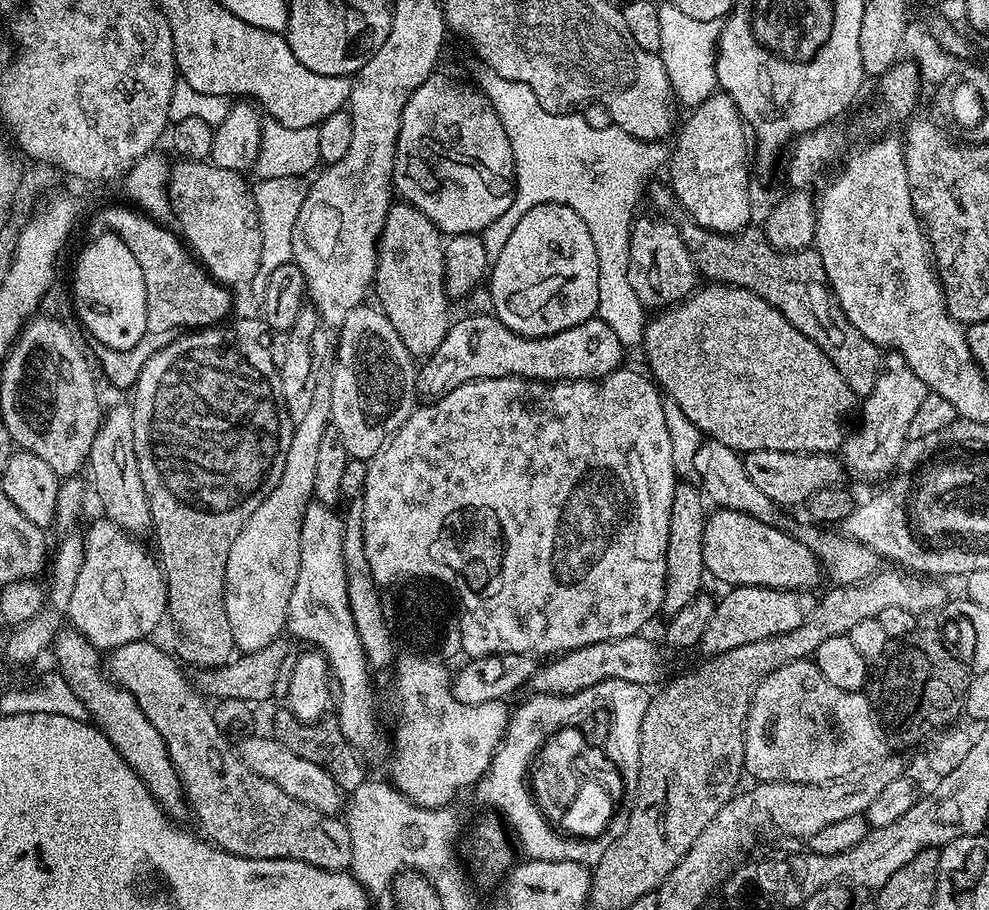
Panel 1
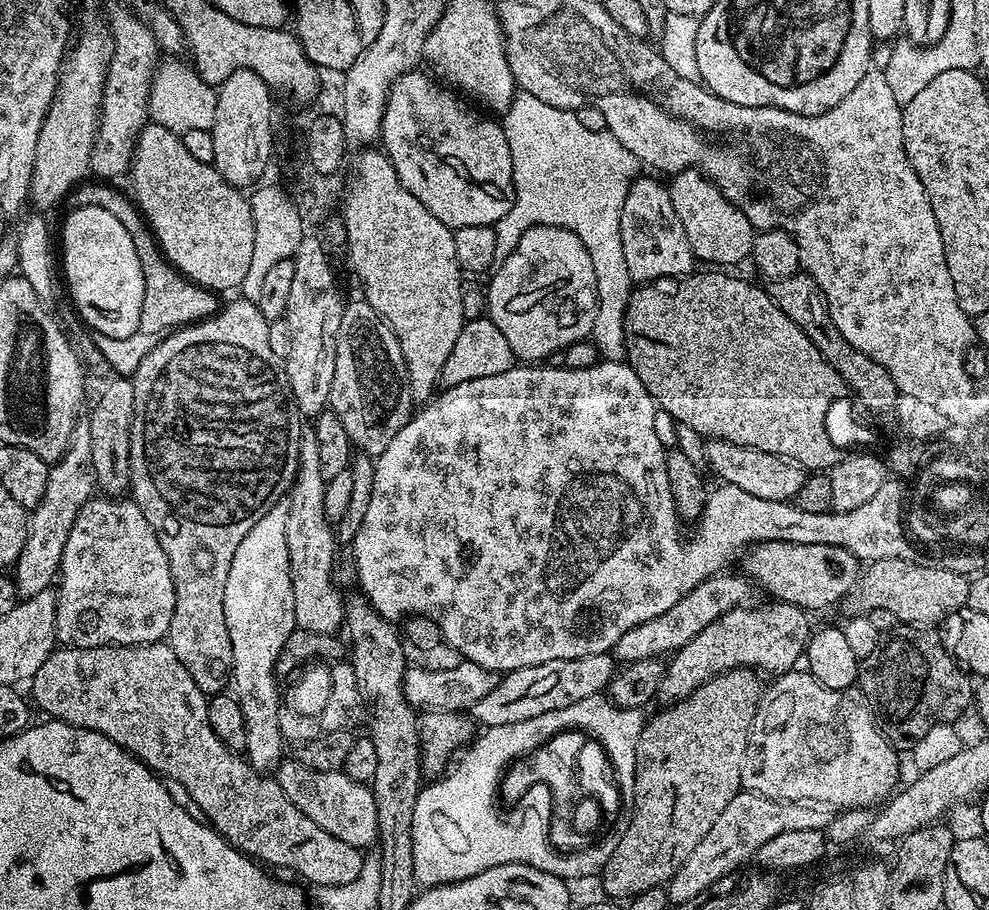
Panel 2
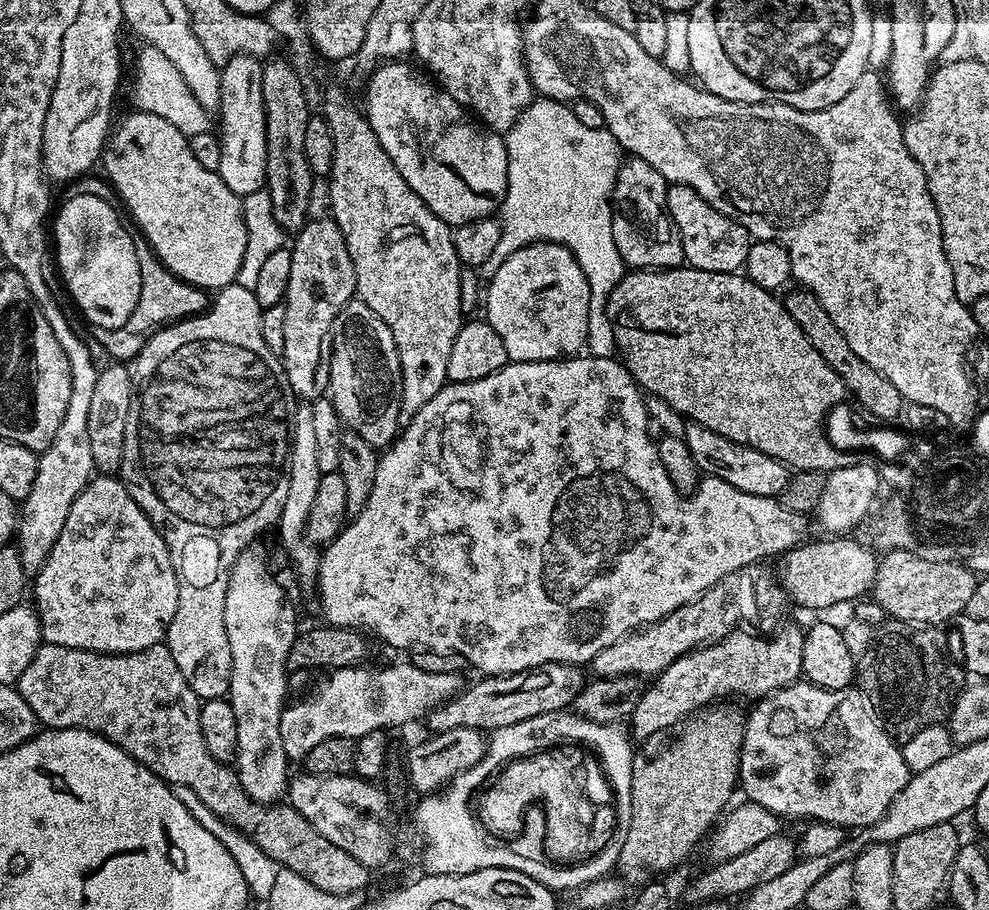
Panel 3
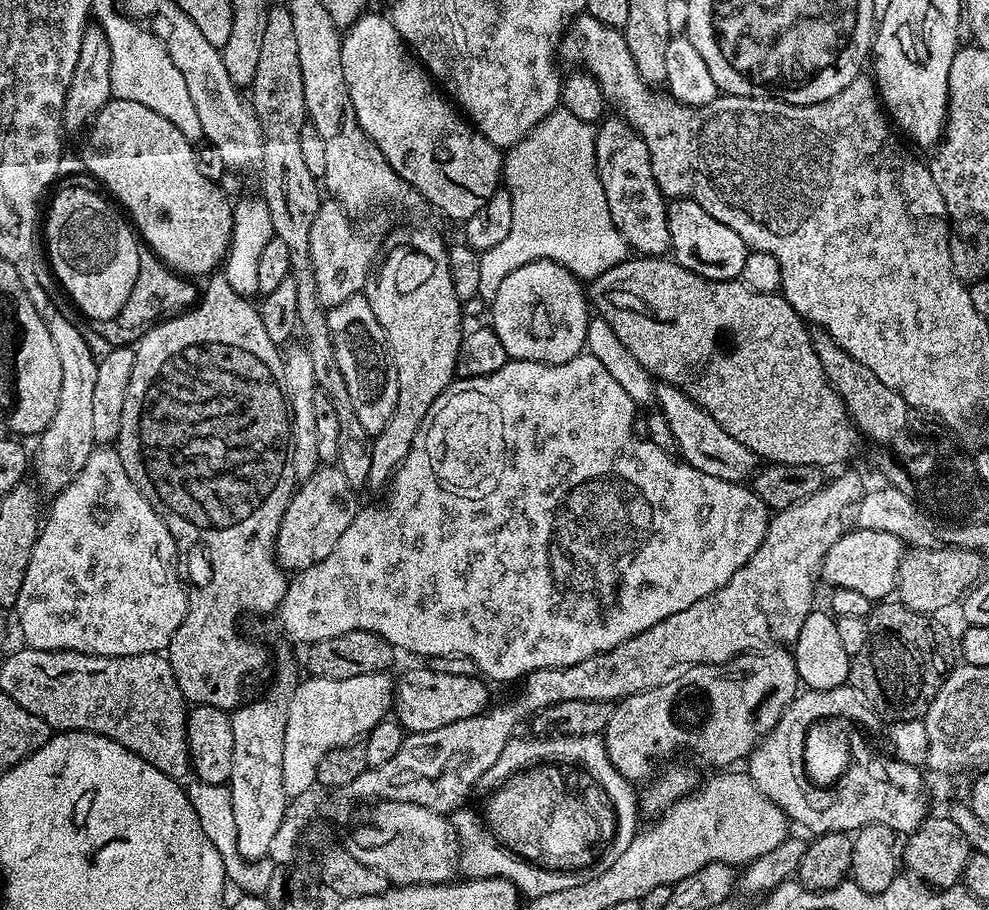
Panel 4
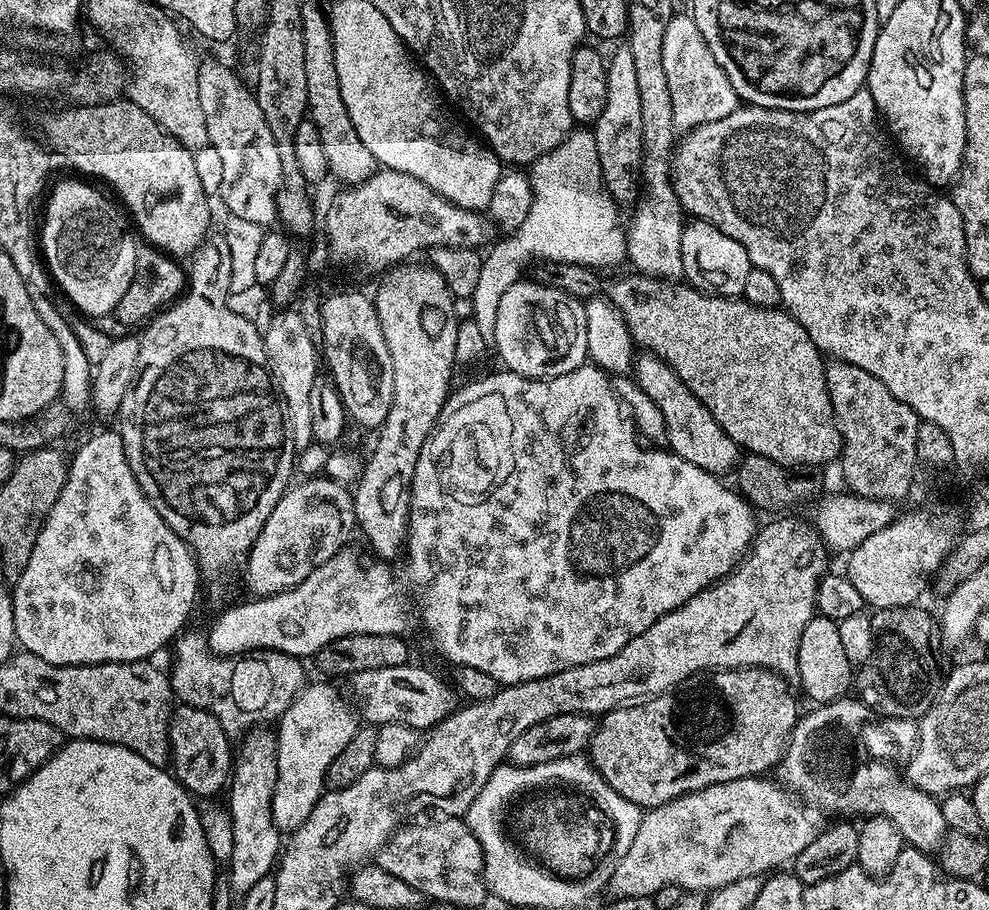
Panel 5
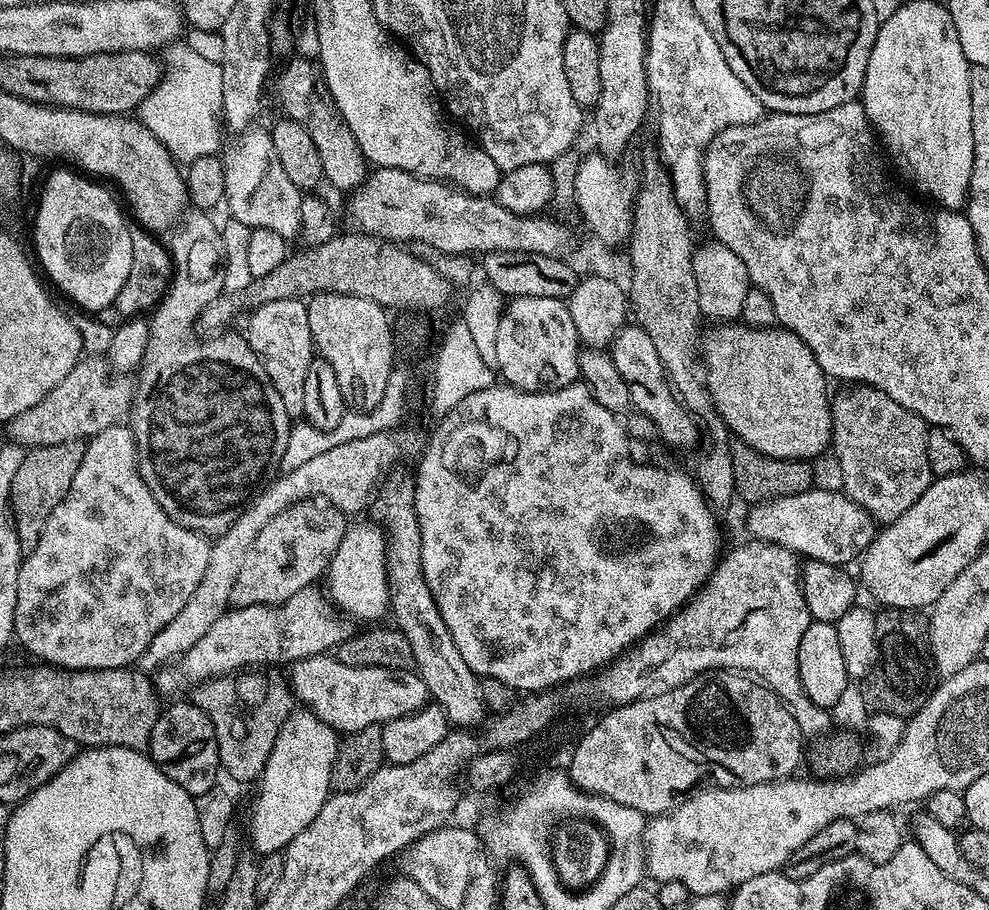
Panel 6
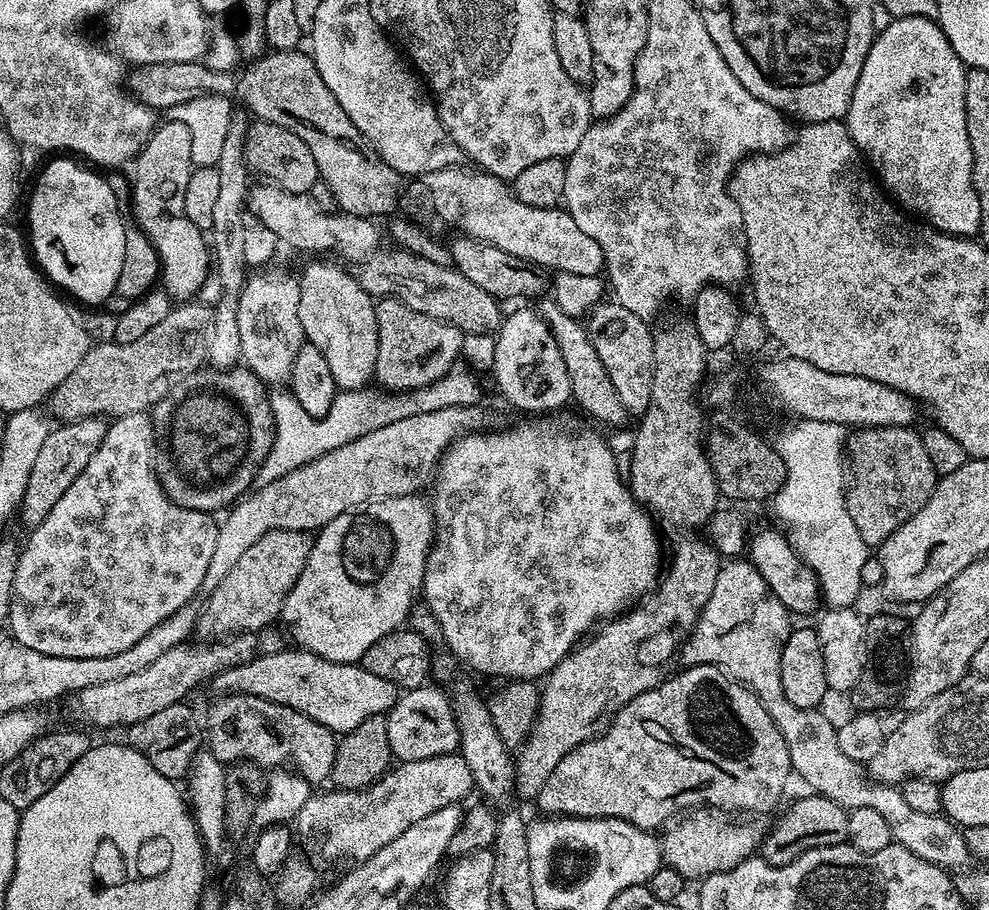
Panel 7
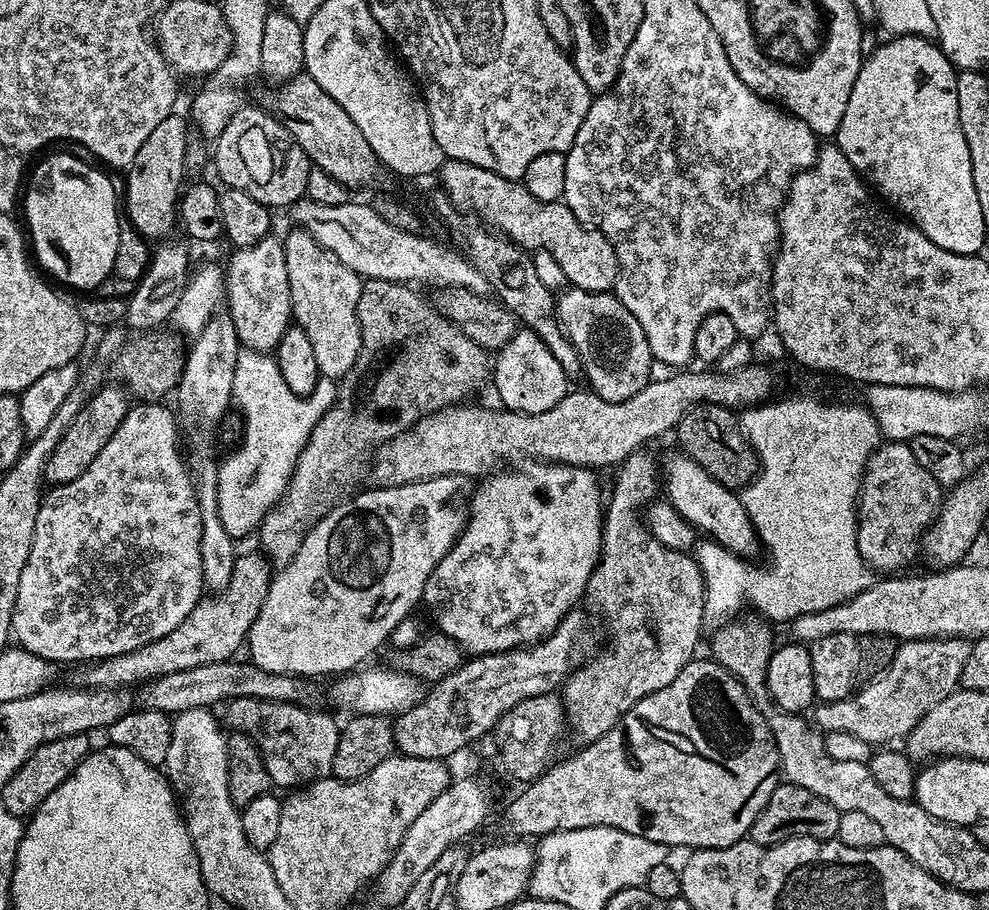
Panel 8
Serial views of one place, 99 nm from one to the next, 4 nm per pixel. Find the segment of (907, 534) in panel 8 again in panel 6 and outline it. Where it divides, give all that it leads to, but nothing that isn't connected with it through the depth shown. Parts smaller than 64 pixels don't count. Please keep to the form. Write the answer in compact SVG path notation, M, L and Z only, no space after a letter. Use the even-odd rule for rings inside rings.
M869 384L848 386L832 405L832 442L840 463L843 493L881 525L898 519L934 479L930 458L926 458L926 438L930 426L918 414L898 406L890 394Z

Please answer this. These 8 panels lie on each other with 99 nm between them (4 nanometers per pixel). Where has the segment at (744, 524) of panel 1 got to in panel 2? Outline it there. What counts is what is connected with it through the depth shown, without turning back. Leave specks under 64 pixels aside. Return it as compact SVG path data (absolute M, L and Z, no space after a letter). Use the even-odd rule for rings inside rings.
M764 540L761 544L753 544L743 553L743 575L757 580L773 601L781 604L793 604L805 610L812 608L828 608L840 599L847 597L856 584L858 577L858 561L845 548L826 546L825 544L803 544L802 542L782 542L781 540Z

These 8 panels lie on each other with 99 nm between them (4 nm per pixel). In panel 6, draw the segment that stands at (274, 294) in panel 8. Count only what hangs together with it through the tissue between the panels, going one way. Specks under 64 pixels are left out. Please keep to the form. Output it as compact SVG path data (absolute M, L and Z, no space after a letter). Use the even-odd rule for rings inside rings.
M300 298L270 302L255 309L249 316L252 317L248 320L248 332L246 331L248 345L254 350L254 354L262 362L262 366L274 386L274 390L278 390L278 398L282 398L282 406L286 406L288 417L303 417L304 403L306 402L306 376L314 359L314 345L312 342L307 303Z

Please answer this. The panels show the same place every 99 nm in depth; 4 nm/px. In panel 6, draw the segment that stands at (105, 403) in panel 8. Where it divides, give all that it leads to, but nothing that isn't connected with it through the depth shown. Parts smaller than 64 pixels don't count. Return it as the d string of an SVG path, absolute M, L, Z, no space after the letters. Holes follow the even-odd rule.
M78 440L25 451L22 466L18 466L18 474L14 476L10 501L12 525L18 536L21 553L30 553L34 546L38 546L38 538L42 538L42 530L46 530L46 521L50 514L54 514L54 506L66 498L66 490L70 490L70 482L74 482L78 466L82 466L83 453L84 444Z

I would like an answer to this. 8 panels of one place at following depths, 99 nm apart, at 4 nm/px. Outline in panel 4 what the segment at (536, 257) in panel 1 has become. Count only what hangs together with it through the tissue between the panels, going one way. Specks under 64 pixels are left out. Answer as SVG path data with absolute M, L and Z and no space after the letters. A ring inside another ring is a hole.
M535 260L526 266L518 266L518 270L503 273L499 280L496 297L492 300L490 326L496 331L496 337L500 339L511 359L533 360L539 364L561 364L570 362L585 351L590 321L590 314L588 314L590 301L577 277L552 260Z

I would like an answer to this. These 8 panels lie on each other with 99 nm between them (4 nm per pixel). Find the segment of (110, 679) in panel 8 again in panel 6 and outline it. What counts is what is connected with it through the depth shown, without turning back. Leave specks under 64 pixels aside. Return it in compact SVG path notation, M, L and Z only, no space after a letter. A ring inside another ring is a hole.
M323 498L315 500L304 500L301 504L290 506L282 510L262 530L258 530L258 538L254 538L254 546L246 554L242 562L242 570L238 578L234 581L234 590L232 591L232 608L245 608L255 604L285 604L290 597L298 594L298 590L313 587L317 583L316 579L323 577L328 571L328 563L334 558L338 546L342 542L346 531L345 513L339 508L328 504Z

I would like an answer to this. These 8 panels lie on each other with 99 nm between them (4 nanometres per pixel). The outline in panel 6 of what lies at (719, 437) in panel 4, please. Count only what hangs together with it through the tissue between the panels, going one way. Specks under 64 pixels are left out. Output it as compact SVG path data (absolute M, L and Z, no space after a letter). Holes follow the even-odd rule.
M629 323L613 338L610 355L614 366L618 366L618 374L622 374L622 382L626 382L630 390L634 406L654 422L659 439L664 439L674 448L690 447L696 440L697 417L681 404L664 373L662 358L658 358L658 350L654 350L654 342L650 342L650 334L646 334L646 330L642 330L639 324Z

